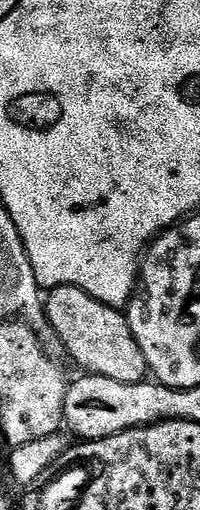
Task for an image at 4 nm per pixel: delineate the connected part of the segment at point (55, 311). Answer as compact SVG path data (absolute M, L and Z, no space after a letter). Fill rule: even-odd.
M69 285L51 290L43 307L55 340L64 344L73 363L81 365L85 374L118 379L118 383L138 383L149 376L146 355L142 355L142 347L138 347L138 339L134 339L134 331L130 331L130 323L121 310Z

